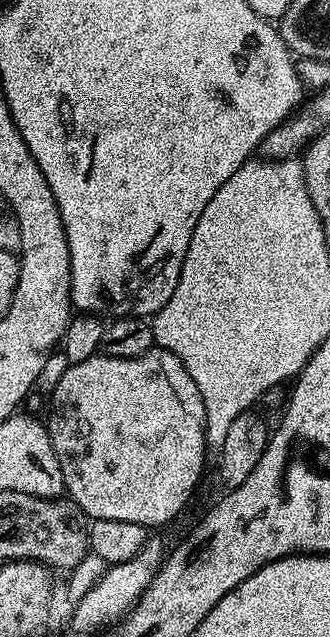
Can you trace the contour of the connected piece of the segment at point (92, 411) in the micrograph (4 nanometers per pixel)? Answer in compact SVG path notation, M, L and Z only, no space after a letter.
M151 348L146 354L135 358L117 358L104 353L94 354L88 360L71 362L60 382L49 395L50 398L50 419L45 419L44 425L50 439L52 448L56 452L56 460L60 464L62 473L62 484L65 493L71 502L78 505L79 510L86 515L87 519L93 520L128 520L128 524L140 524L147 528L153 526L166 526L186 505L202 478L202 466L207 465L206 460L206 427L201 413L194 411L186 404L179 388L173 378L166 370L164 364L165 351L160 348Z

